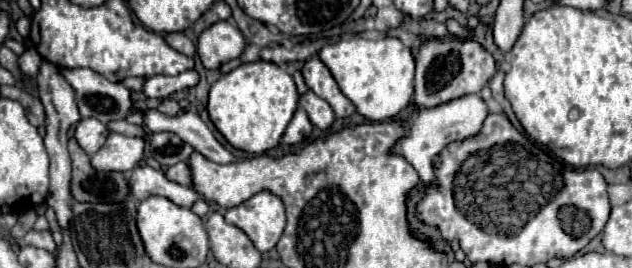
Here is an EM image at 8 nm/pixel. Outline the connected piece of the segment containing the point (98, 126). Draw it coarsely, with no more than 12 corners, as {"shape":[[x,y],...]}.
{"shape":[[93,117],[81,119],[75,139],[87,155],[103,147],[109,129]]}

